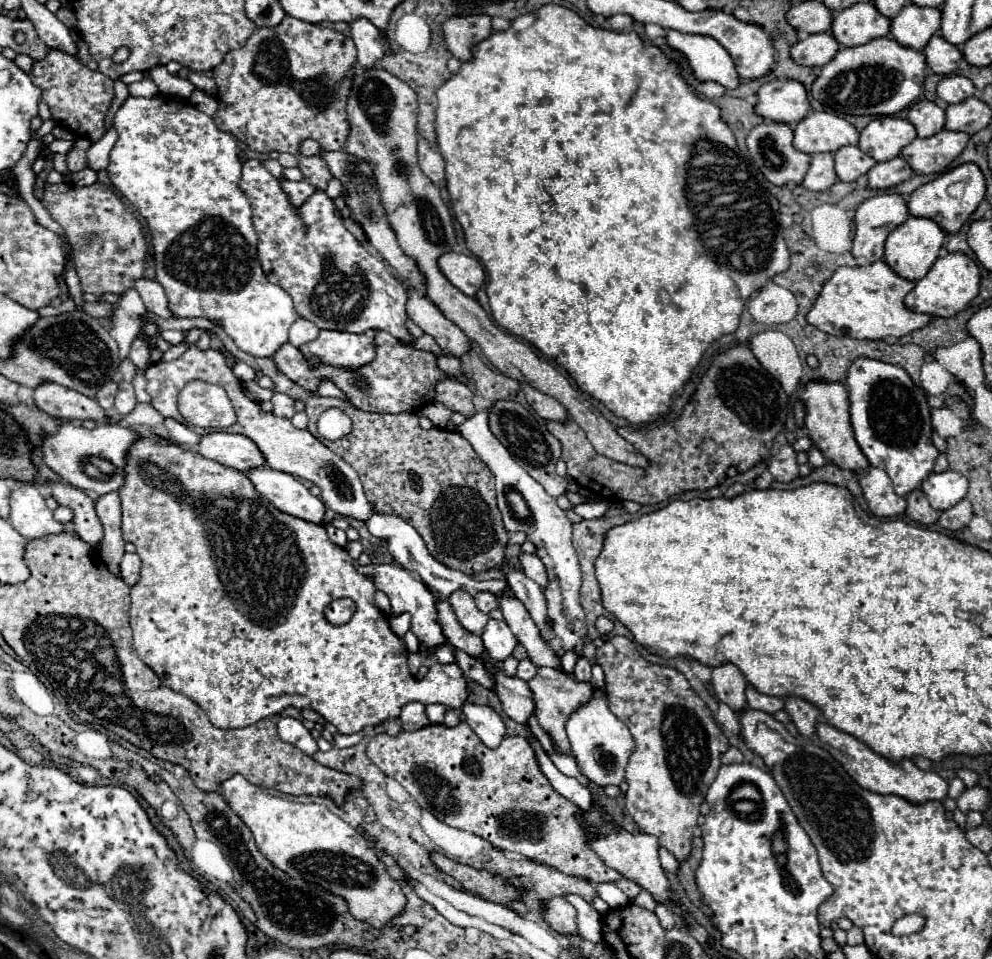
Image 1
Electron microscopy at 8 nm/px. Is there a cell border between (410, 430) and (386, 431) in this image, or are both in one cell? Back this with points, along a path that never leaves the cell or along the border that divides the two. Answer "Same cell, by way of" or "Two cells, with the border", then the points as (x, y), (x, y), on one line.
Same cell, by way of (411, 434), (395, 444)

